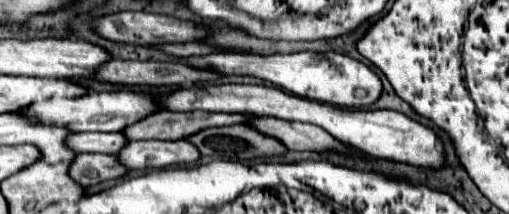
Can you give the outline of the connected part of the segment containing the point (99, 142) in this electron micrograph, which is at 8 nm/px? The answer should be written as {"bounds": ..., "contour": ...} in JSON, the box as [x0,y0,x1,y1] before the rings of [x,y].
{"bounds":[66,133,126,153],"contour":[[[72,133],[66,137],[66,145],[74,153],[118,153],[126,139],[122,133]]]}

